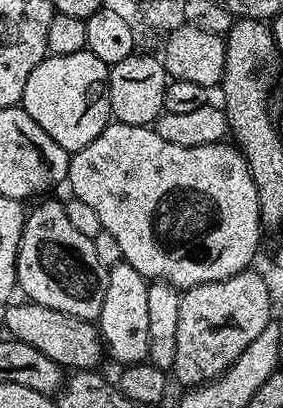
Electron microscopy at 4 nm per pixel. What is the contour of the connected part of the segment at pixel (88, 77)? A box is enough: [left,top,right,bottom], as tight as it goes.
[20,50,111,152]

